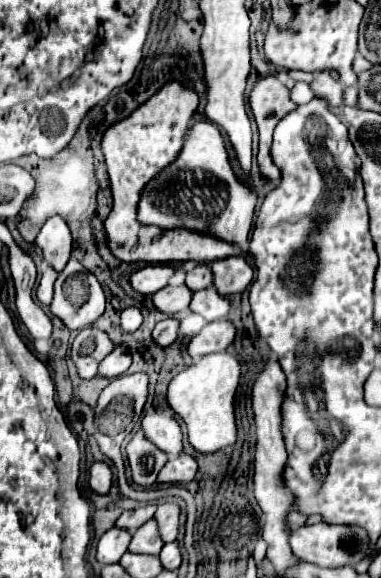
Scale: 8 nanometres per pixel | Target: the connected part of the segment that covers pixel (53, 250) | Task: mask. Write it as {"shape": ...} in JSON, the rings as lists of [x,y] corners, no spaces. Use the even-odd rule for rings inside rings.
{"shape":[[[50,217],[42,225],[34,243],[42,249],[44,259],[56,271],[64,269],[64,265],[70,259],[70,251],[72,251],[72,235],[70,235],[66,221],[62,221],[62,217]]]}

